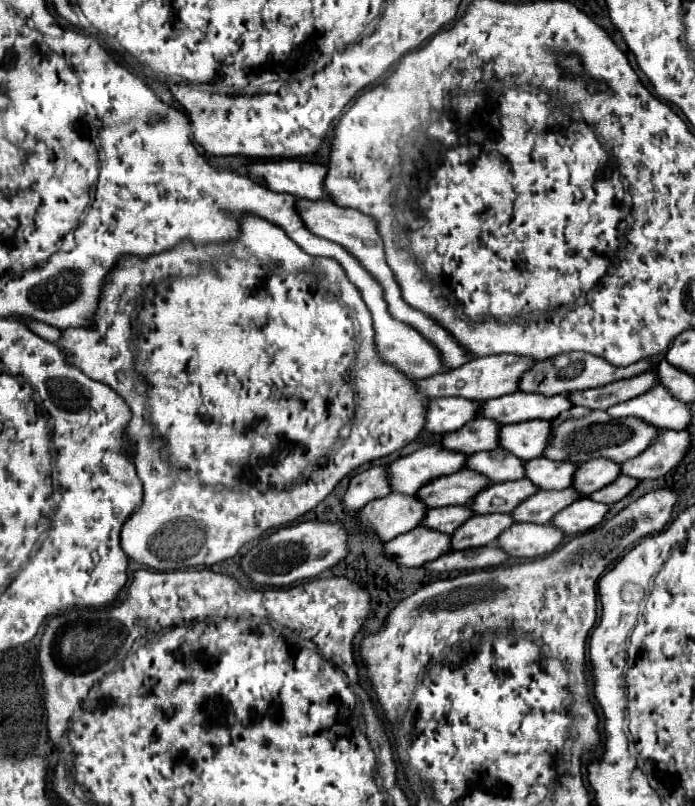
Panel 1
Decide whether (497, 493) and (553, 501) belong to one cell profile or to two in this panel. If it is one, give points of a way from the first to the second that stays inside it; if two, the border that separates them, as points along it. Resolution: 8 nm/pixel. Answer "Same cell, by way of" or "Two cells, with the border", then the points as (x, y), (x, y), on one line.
Two cells, with the border (512, 513), (516, 506), (519, 506), (524, 500), (526, 500), (526, 498), (530, 498), (530, 496), (532, 496), (533, 493), (539, 491)

